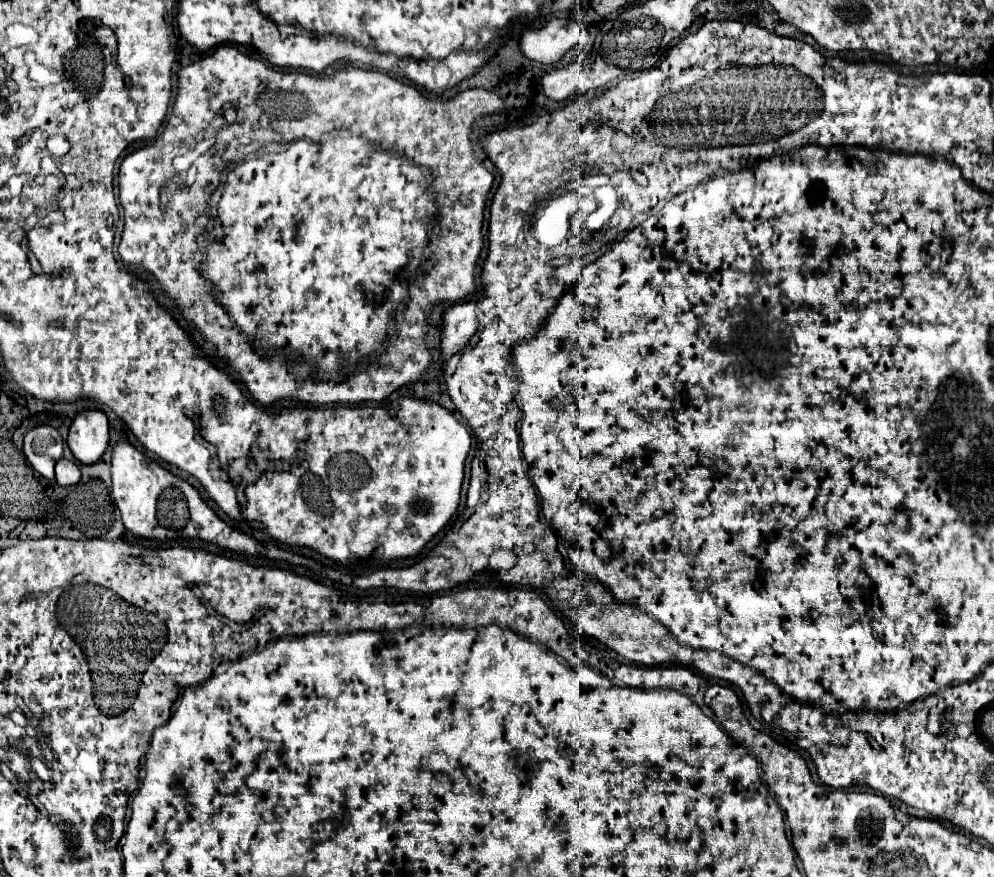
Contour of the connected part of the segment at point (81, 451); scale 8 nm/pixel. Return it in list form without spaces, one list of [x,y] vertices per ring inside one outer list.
[[[100,410],[80,412],[68,434],[68,446],[80,464],[96,464],[102,460],[110,442],[108,418]]]

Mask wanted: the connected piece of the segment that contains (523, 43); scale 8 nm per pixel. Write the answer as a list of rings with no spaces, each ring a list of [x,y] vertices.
[[[552,18],[540,30],[526,30],[520,38],[520,48],[530,60],[540,64],[554,64],[586,36],[588,30],[582,22]]]

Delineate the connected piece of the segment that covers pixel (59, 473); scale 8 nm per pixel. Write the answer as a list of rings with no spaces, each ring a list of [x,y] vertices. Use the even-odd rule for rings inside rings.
[[[66,458],[56,462],[56,482],[60,486],[74,486],[80,482],[80,466]]]

